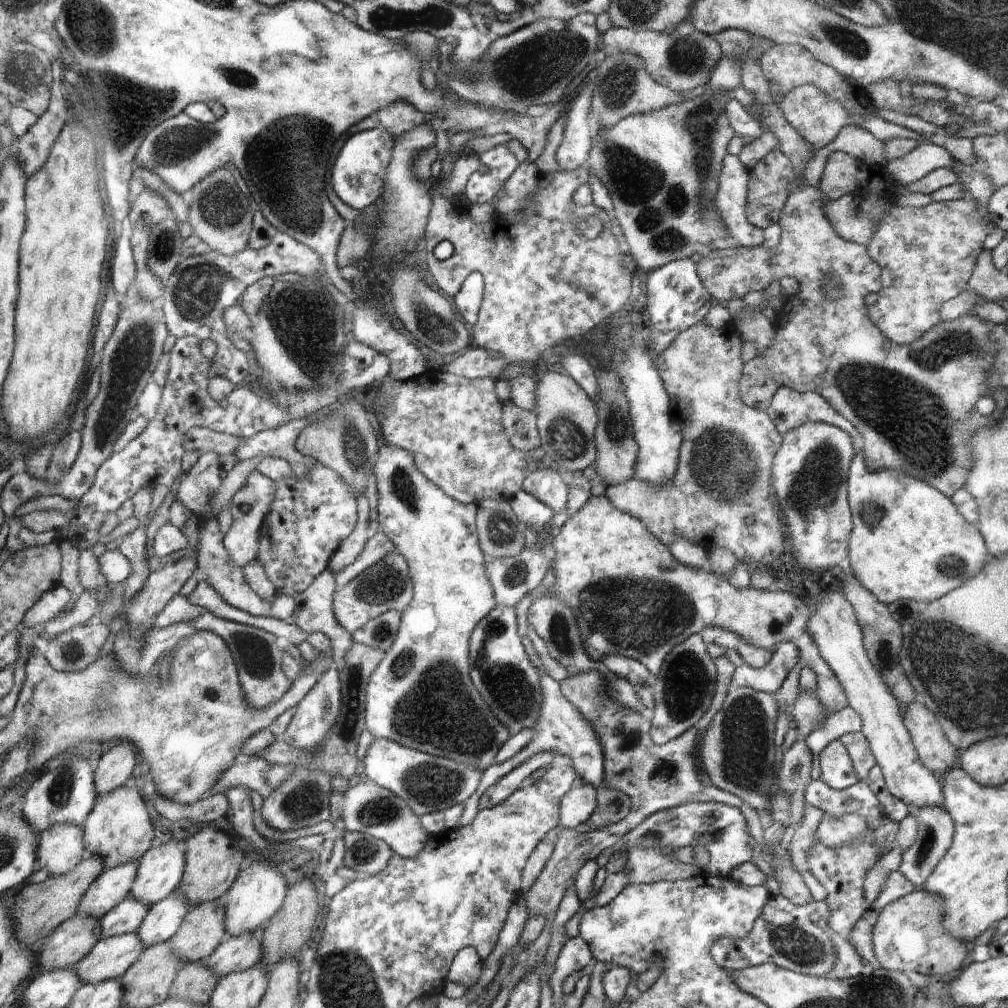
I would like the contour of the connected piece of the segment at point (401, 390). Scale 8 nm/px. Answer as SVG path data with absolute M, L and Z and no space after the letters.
M428 370L424 375L405 382L387 376L379 385L376 397L385 406L380 424L383 442L415 454L415 465L440 490L464 504L477 503L482 499L510 500L525 489L530 454L512 446L501 423L502 402L497 397L496 381L486 377L469 379L447 373L444 370Z

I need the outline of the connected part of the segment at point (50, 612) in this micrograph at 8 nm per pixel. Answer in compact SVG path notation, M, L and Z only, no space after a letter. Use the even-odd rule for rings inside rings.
M60 585L53 591L47 592L36 606L25 616L26 626L38 626L48 624L56 616L65 612L72 599L76 598L71 590Z

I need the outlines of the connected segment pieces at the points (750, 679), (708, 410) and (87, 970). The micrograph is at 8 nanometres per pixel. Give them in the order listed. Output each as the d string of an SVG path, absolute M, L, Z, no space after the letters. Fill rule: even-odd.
M784 641L772 652L770 662L759 669L746 663L732 673L731 688L750 687L765 693L775 693L799 659L798 649L790 641Z
M705 320L700 321L699 323L696 323L694 326L691 326L690 328L687 328L686 330L683 330L676 336L676 338L672 341L672 344L655 360L656 361L656 370L658 371L658 374L660 375L660 378L662 379L664 388L666 389L666 392L668 393L668 396L671 398L670 399L670 406L672 407L672 414L673 418L676 423L679 424L680 430L683 433L683 444L682 444L682 449L679 453L679 463L677 466L677 471L675 474L675 477L672 479L672 482L670 484L667 484L665 487L662 487L661 489L656 489L655 487L652 487L648 483L642 482L640 479L637 479L636 477L632 477L631 480L624 481L623 483L620 483L618 485L608 485L605 496L612 502L612 506L616 507L616 509L626 512L631 516L635 516L636 519L642 520L644 524L646 524L646 528L666 547L670 548L671 544L675 540L685 540L691 543L694 543L695 545L700 545L703 549L705 550L712 550L715 548L719 549L728 549L731 550L734 553L734 556L736 556L738 562L742 562L746 564L746 566L750 567L751 569L754 567L759 567L759 568L765 568L765 569L771 569L774 568L774 564L780 560L780 558L784 558L784 555L782 554L782 548L785 548L786 552L786 547L784 546L784 524L782 524L782 520L778 518L778 514L780 514L780 509L774 502L772 502L772 498L770 498L770 492L772 492L772 485L771 485L771 478L772 478L772 473L771 473L771 466L772 464L772 458L775 458L774 454L778 452L780 448L780 442L782 442L782 436L780 436L779 429L775 425L774 420L770 417L770 415L767 413L765 410L760 410L757 408L749 407L748 405L745 405L744 402L742 401L740 397L740 391L739 391L739 380L740 377L742 376L742 368L745 364L745 362L741 359L741 348L742 348L743 342L742 338L737 335L737 332L733 329L732 325L731 326L722 326L720 328L716 328L709 323L707 323ZM746 518L752 518L752 522L748 524L746 522Z
M138 933L102 939L76 966L84 984L122 978L143 956L146 946Z

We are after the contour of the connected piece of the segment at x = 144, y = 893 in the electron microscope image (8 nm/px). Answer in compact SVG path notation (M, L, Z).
M157 842L139 862L139 877L131 896L152 908L179 889L186 869L187 854L180 850L178 842Z

